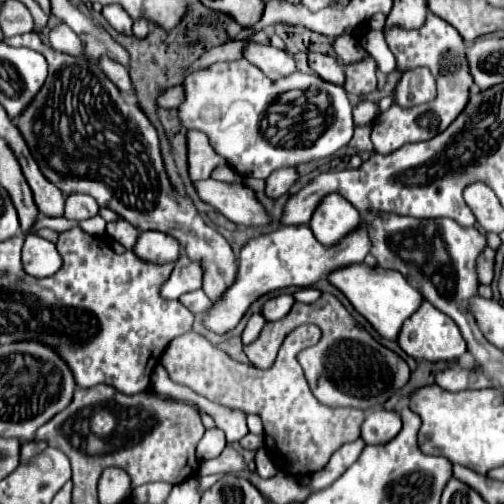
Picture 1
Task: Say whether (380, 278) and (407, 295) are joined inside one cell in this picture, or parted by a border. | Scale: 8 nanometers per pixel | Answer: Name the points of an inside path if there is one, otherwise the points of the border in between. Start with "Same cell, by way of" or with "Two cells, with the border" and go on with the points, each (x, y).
Same cell, by way of (394, 284)

